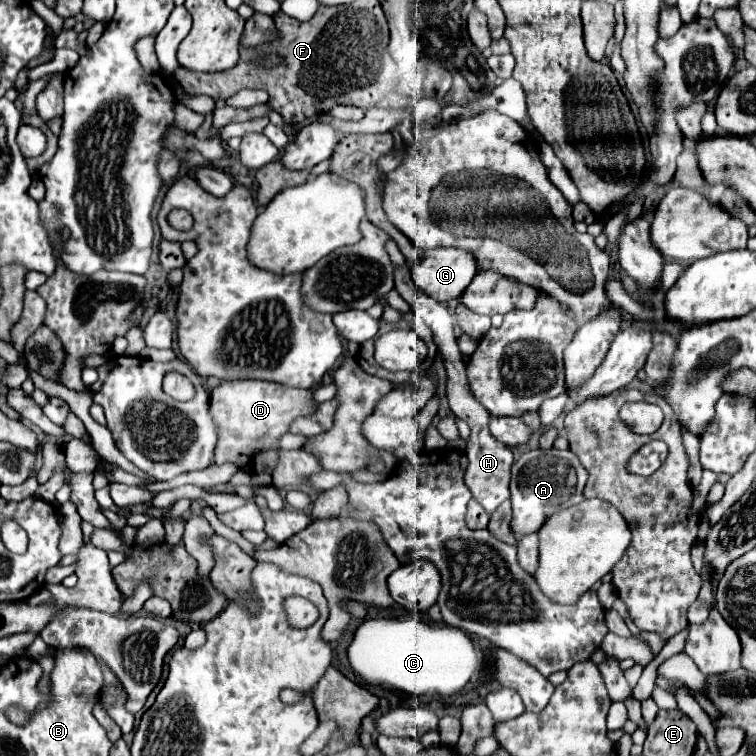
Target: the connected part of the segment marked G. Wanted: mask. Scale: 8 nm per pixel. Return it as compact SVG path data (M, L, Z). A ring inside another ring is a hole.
M428 249L424 251L422 261L418 261L412 267L412 279L416 287L440 303L460 299L462 293L466 291L466 285L470 285L476 273L478 273L476 255L464 249Z

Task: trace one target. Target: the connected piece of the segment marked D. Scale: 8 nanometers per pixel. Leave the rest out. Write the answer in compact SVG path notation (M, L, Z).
M220 381L210 395L212 415L218 421L222 433L214 451L214 463L234 463L242 469L242 457L248 459L246 465L252 473L272 473L280 461L280 437L290 431L290 425L296 417L312 415L318 409L318 403L312 397L312 391L278 385L272 381Z

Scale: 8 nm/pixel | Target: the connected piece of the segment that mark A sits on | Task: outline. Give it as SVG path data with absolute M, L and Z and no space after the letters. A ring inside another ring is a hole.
M534 449L524 453L514 465L512 465L512 477L510 477L510 493L512 493L512 531L516 533L516 539L522 535L538 531L546 519L552 513L558 513L574 503L584 501L584 485L588 481L588 473L578 461L578 457L566 449Z

